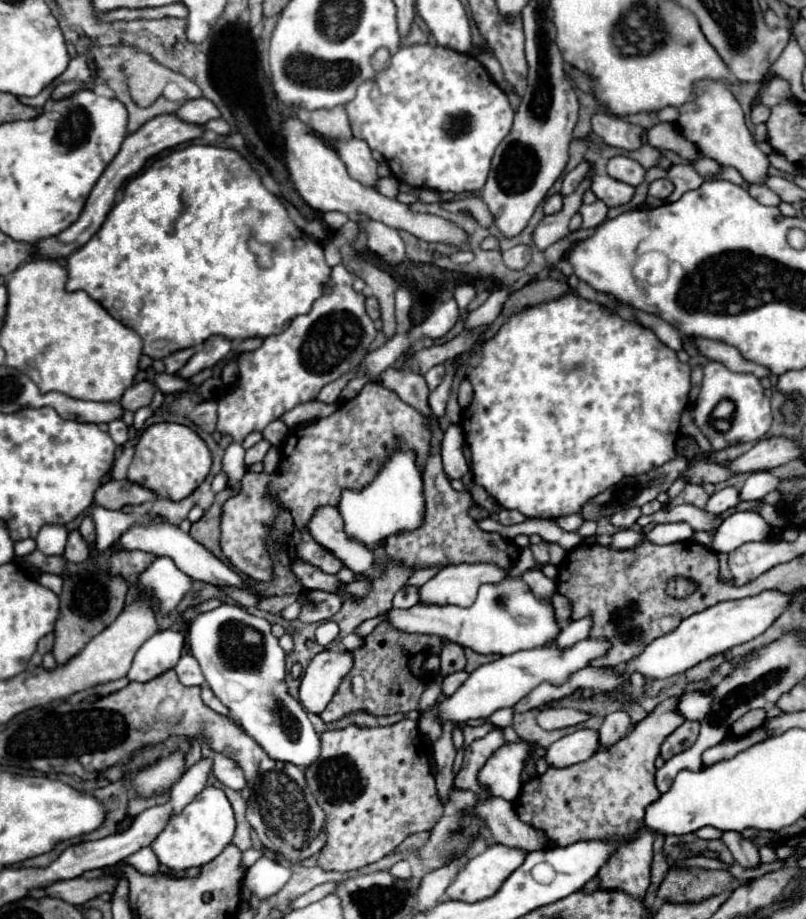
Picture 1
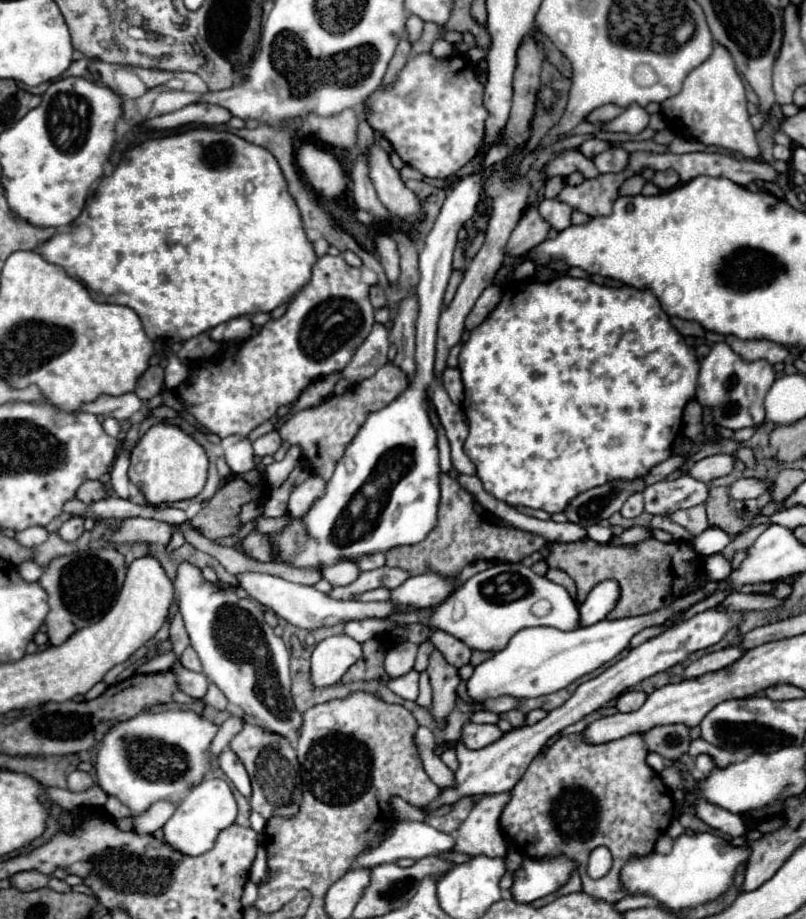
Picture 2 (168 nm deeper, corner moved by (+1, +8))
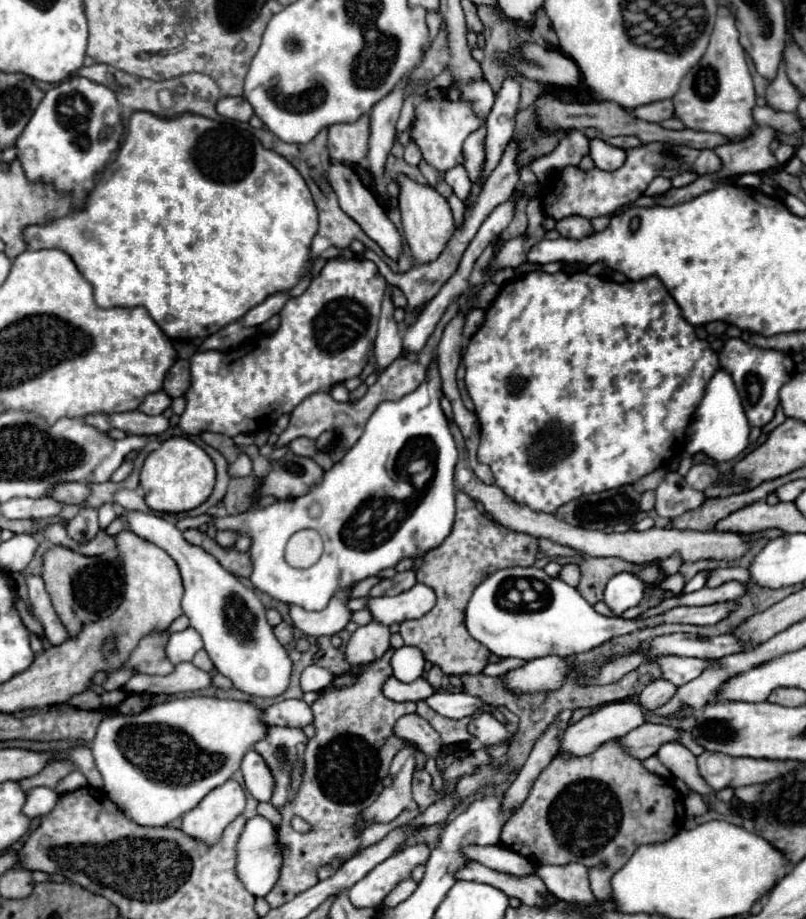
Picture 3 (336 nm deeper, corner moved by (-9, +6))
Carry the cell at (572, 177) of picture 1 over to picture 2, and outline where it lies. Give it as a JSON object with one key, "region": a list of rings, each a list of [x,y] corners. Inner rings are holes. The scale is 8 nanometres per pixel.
{"region":[[[587,139],[581,147],[579,147],[579,151],[585,155],[585,157],[589,157],[589,159],[593,159],[597,153],[601,153],[601,151],[607,151],[611,147],[611,143],[607,143],[607,141],[601,141],[601,139]]]}

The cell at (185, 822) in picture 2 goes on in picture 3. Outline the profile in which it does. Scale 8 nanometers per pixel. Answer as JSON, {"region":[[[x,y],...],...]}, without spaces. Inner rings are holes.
{"region":[[[235,779],[225,781],[205,795],[205,799],[183,815],[181,831],[185,835],[213,845],[221,839],[225,827],[245,809],[245,791]]]}

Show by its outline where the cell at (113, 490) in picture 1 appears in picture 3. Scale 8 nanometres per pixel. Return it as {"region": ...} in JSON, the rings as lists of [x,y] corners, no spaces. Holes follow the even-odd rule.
{"region":[[[63,483],[63,485],[57,485],[49,495],[69,505],[81,505],[91,495],[91,489],[87,483]]]}

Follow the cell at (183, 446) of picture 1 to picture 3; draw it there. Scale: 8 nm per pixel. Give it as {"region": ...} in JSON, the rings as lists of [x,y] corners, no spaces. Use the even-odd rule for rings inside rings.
{"region":[[[169,437],[159,449],[151,451],[141,469],[141,489],[153,511],[183,513],[201,505],[213,491],[215,463],[213,459],[187,437]]]}

